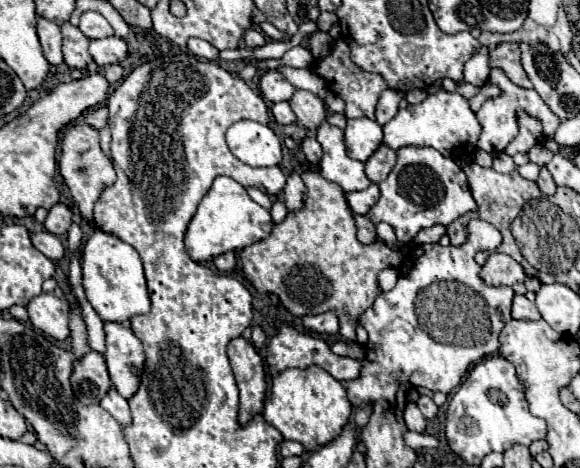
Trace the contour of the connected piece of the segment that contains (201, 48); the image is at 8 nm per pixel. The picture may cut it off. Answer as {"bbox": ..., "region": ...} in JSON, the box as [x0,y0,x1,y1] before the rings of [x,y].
{"bbox":[188,38,220,62],"region":[[[196,38],[188,40],[188,50],[190,50],[194,56],[198,56],[198,58],[212,60],[212,62],[220,62],[220,52],[218,52],[212,44],[208,44],[206,40],[196,40]]]}

